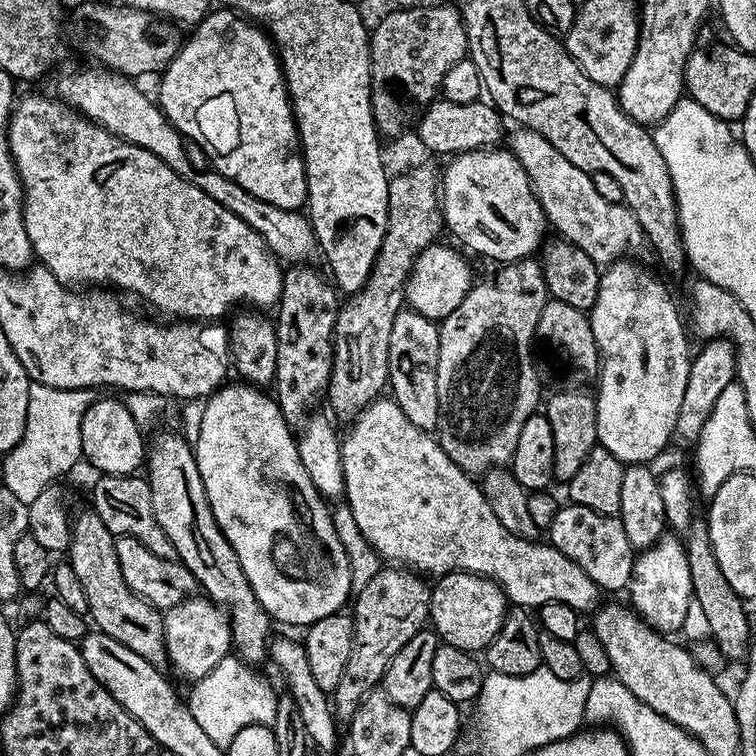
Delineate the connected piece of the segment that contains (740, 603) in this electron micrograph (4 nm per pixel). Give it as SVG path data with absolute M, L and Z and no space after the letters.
M696 518L692 521L691 528L686 533L686 547L688 561L690 562L690 580L692 582L692 594L706 613L706 619L710 621L711 639L719 648L723 659L743 661L748 654L749 645L753 643L752 628L748 625L748 612L745 601L726 582L722 574L722 566L718 566L718 558L714 554L712 535L708 532L708 525L703 519Z

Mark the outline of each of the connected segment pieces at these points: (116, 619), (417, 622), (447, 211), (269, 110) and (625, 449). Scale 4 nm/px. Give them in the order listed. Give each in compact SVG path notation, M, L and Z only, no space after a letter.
M91 510L78 513L71 525L72 541L68 544L66 560L74 574L78 574L82 590L86 590L87 615L91 623L110 638L122 642L122 646L130 646L134 654L146 658L146 662L155 668L163 669L168 664L168 651L164 645L164 617L161 609L148 604L142 597L136 596L130 586L126 586L126 578L122 578L122 566L118 562L116 537L106 530L106 522L102 522L102 518Z
M384 566L380 572L374 574L362 591L355 593L356 612L351 613L354 622L354 646L350 646L350 659L342 674L338 686L330 693L330 703L333 713L341 721L351 721L352 715L358 710L360 703L368 697L371 692L381 687L386 670L393 661L394 656L402 650L406 642L410 642L421 629L429 623L430 617L428 607L432 601L432 590L429 581L423 575L411 570L405 570L400 566Z
M497 146L494 148L479 148L473 152L457 152L442 168L440 182L440 202L444 210L444 222L447 231L453 232L469 253L477 252L488 260L500 260L501 265L513 264L515 260L531 257L532 252L545 243L544 228L546 221L544 211L532 190L532 179L522 170L518 158L510 150Z
M223 6L217 8L217 12L215 10L209 11L205 18L191 29L192 37L189 40L187 37L181 43L179 50L176 52L176 57L169 62L167 68L159 77L159 80L161 80L158 105L169 123L182 135L187 136L197 144L206 157L207 163L215 171L220 172L228 179L232 179L238 186L242 186L243 190L256 198L260 198L273 206L281 207L282 210L297 211L303 209L308 198L308 183L304 173L304 153L300 151L300 135L296 133L296 118L292 114L292 101L288 98L288 86L284 83L284 70L280 62L278 49L272 43L268 33L253 23L251 19L245 18L241 13L233 12Z
M618 259L603 269L598 298L590 309L594 342L599 356L598 377L600 376L600 385L594 389L596 439L599 447L610 450L610 454L614 454L614 458L618 458L626 466L648 464L670 444L672 431L678 422L678 409L682 406L682 393L686 391L690 363L690 336L681 309L680 312L676 309L667 286L654 273L639 268L634 261L628 259Z

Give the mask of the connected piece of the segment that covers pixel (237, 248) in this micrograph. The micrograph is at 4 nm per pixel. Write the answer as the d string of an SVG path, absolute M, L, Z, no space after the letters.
M24 96L21 100L19 97L15 101L12 120L8 124L8 145L12 160L16 163L20 183L24 186L24 221L35 259L43 267L50 269L58 278L58 282L69 286L107 286L112 290L121 288L122 291L133 292L134 295L141 296L146 303L153 304L164 315L161 317L175 318L180 322L216 322L212 320L218 319L219 316L227 317L237 306L251 306L256 310L272 310L279 305L285 269L281 261L268 248L264 238L260 237L251 226L230 210L226 210L225 206L219 205L213 198L210 198L209 194L203 193L198 186L176 174L166 162L162 162L150 150L142 149L141 146L132 145L116 137L102 125L88 120L87 117L69 107L61 99L52 96L51 98Z

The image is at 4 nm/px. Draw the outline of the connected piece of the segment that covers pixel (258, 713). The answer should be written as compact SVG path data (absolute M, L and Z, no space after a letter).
M229 654L210 670L202 679L191 685L192 693L186 696L190 714L194 714L194 722L210 734L210 738L219 748L227 749L232 739L251 724L271 726L276 717L278 692L264 676L259 676L255 667L249 666L235 654Z

